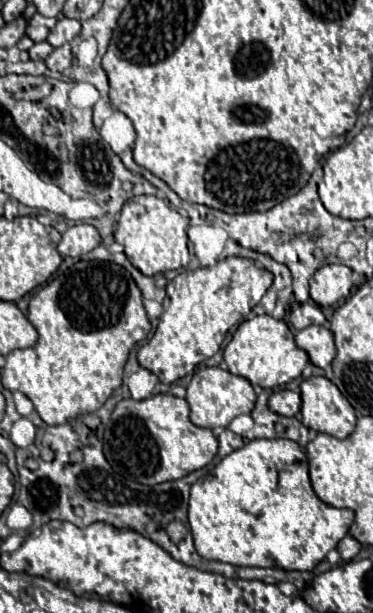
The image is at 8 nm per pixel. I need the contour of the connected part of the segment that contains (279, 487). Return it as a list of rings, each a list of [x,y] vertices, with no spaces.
[[[274,438],[250,440],[246,446],[224,456],[204,478],[196,480],[190,490],[188,520],[194,548],[206,560],[220,560],[234,566],[314,570],[348,534],[350,524],[354,522],[354,512],[324,504],[310,486],[304,450],[292,440]]]

